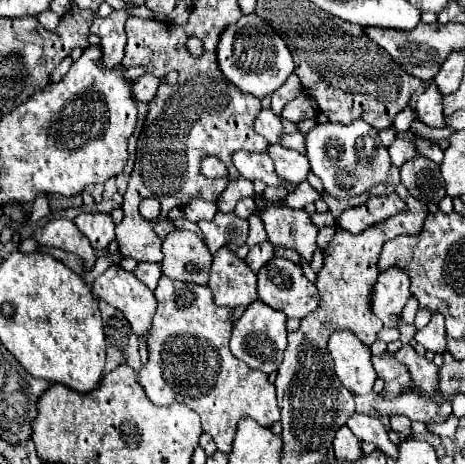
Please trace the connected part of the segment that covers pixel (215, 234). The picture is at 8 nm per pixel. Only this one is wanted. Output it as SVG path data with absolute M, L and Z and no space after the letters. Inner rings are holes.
M217 213L211 221L199 221L197 225L203 231L205 243L211 253L215 253L219 247L237 251L247 241L249 225L245 219L239 219L233 213Z

